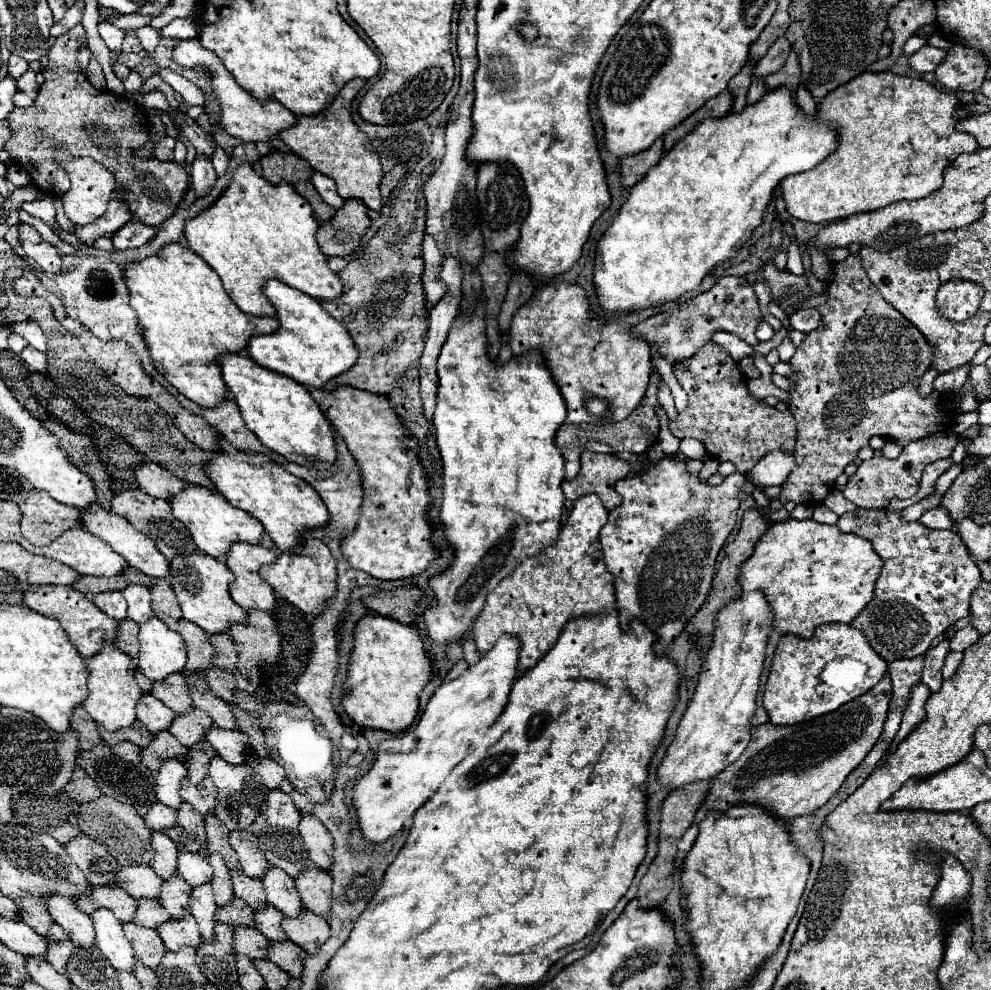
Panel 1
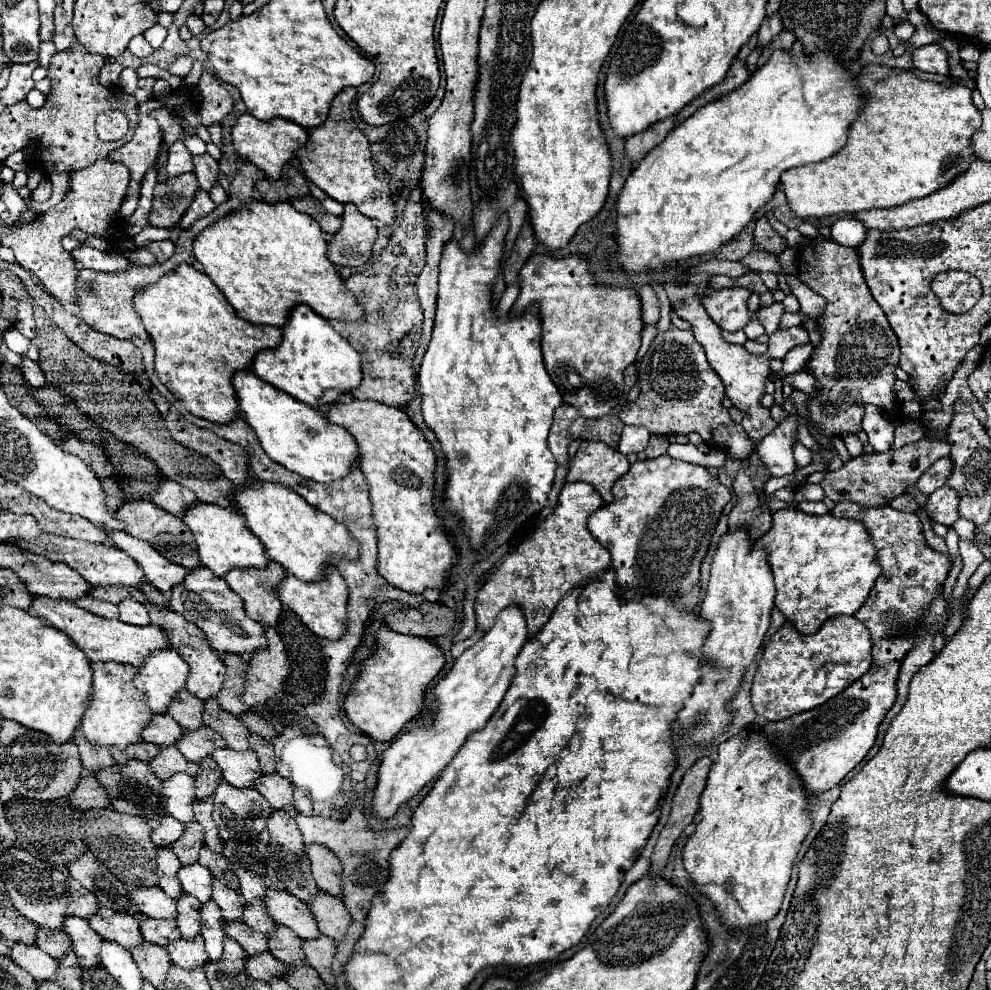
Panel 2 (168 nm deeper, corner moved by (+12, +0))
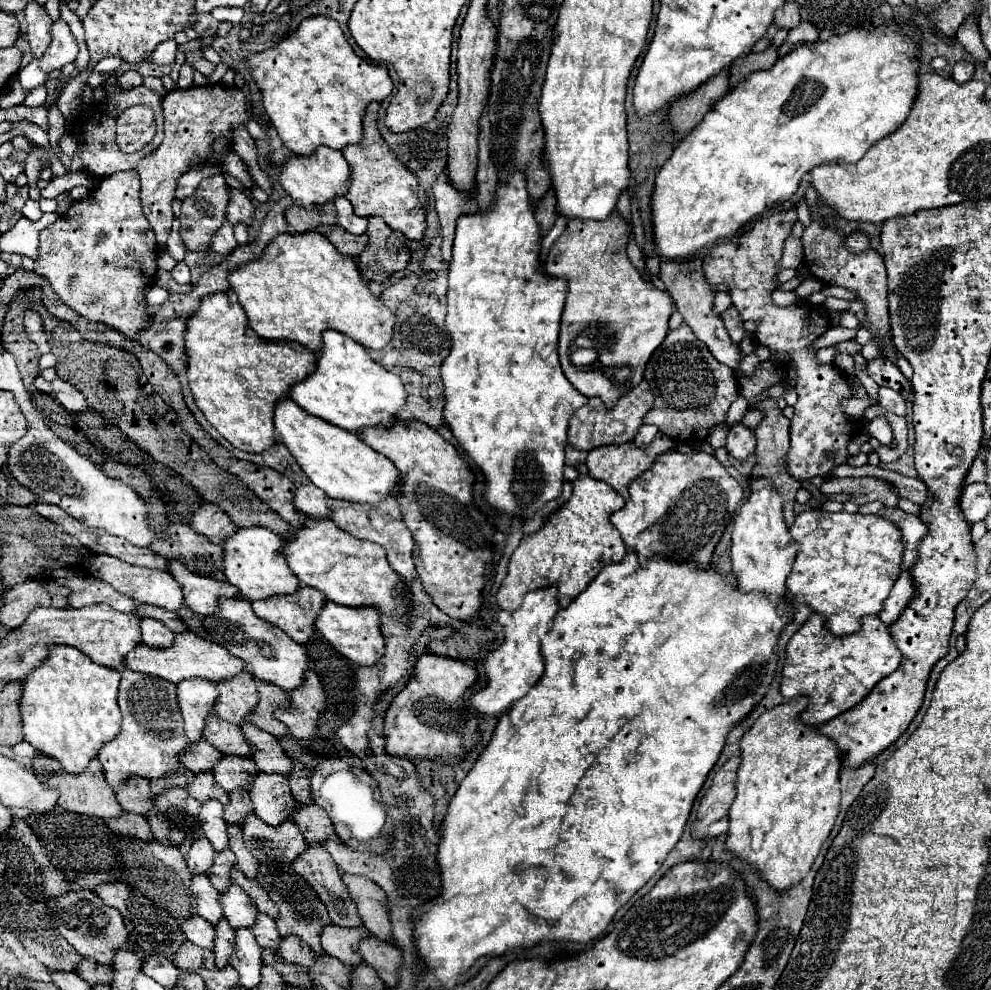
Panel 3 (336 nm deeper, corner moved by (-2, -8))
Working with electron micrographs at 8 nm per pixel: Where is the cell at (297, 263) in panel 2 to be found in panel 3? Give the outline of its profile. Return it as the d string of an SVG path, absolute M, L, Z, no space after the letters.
M309 231L303 235L283 233L283 235L275 237L275 241L271 245L267 245L263 257L259 261L251 261L251 263L243 265L241 269L233 271L229 275L229 283L249 317L251 329L263 339L297 341L303 347L311 349L313 353L319 353L323 349L321 335L327 329L345 333L367 349L383 349L391 341L395 313L389 311L381 299L371 295L369 287L361 279L361 273L359 273L353 257L343 257L331 245L331 241L327 241L317 231Z

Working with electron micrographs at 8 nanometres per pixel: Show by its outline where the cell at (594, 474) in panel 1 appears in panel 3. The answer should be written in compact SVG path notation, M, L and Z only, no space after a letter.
M657 433L655 439L647 447L637 447L633 441L631 443L623 443L623 445L603 445L603 447L595 447L595 449L591 449L587 453L585 465L587 465L591 477L609 483L611 487L615 487L615 491L619 491L619 495L623 499L627 499L629 497L629 493L627 493L629 483L635 477L639 477L643 471L647 471L653 465L653 461L657 459L657 455L661 455L665 451L671 451L675 445L677 445L675 439L665 437L663 433Z

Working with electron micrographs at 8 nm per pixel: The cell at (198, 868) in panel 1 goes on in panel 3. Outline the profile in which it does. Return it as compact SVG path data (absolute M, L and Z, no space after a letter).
M231 885L231 889L221 895L221 905L233 929L251 929L255 925L259 911L251 897L239 885Z

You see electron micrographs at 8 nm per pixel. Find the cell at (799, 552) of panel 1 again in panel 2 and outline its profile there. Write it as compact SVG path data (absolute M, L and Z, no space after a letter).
M779 509L773 515L771 529L755 543L755 549L765 549L769 557L769 567L775 577L775 607L791 621L799 633L815 633L823 621L837 615L853 615L863 601L867 599L875 579L881 573L881 567L875 563L875 547L865 533L865 527L859 521L833 519L833 515L807 515L801 509Z

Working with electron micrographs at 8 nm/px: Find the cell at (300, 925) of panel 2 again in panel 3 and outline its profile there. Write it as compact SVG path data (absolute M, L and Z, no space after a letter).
M329 925L321 933L321 945L327 955L333 955L345 965L359 965L363 963L363 957L359 955L359 943L371 935L365 927L357 929L345 929L339 925Z

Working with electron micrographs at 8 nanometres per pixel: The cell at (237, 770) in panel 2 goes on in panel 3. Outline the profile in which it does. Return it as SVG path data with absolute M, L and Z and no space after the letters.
M277 773L255 775L249 795L255 805L255 815L271 827L279 827L287 821L293 821L295 809L301 807L301 803L291 795L287 777Z

